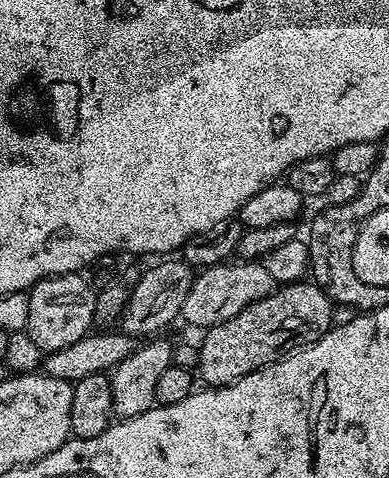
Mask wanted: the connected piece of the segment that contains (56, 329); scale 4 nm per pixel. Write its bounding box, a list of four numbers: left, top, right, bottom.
[24,272,97,354]

